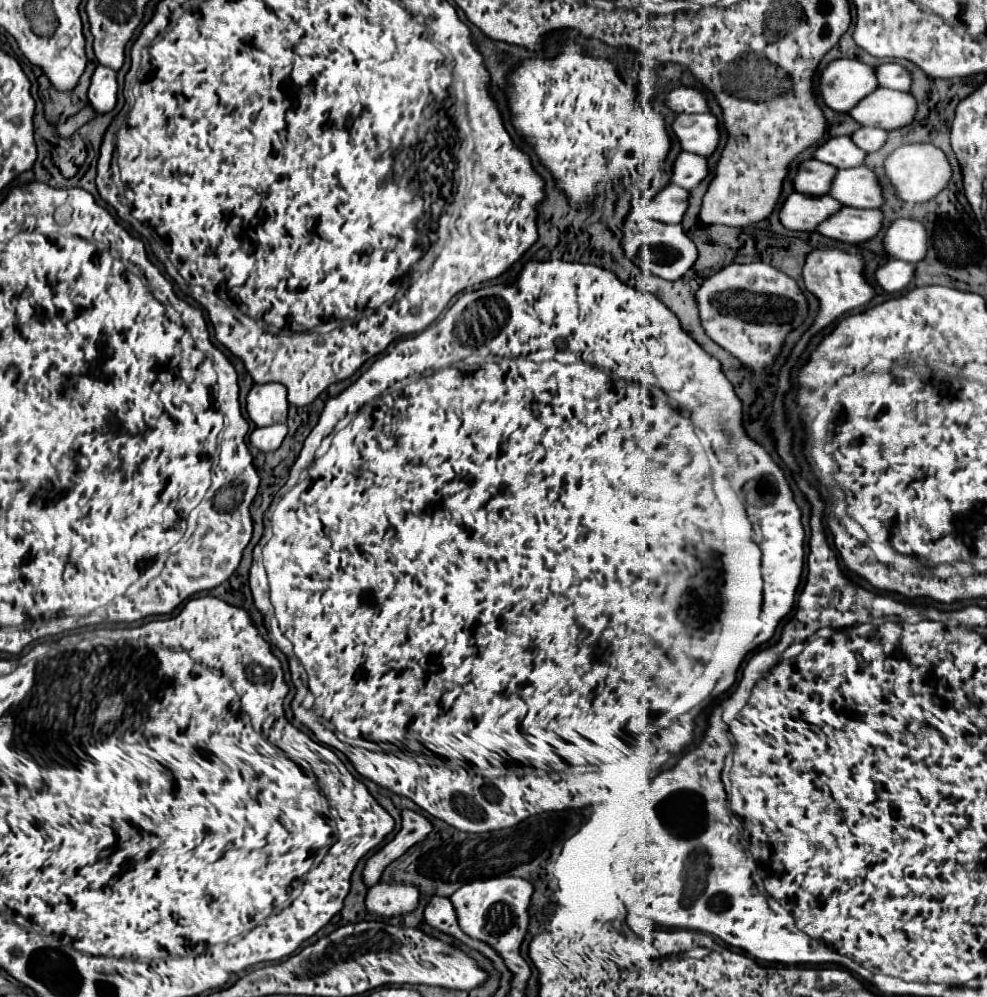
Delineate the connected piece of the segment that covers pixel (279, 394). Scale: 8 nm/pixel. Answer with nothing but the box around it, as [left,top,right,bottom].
[246,383,288,427]

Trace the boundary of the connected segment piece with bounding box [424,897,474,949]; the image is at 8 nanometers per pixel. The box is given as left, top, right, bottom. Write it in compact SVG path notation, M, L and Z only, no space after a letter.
M430 897L426 901L426 909L424 909L424 917L426 917L426 923L430 923L432 927L438 927L440 931L444 933L450 933L454 935L456 939L460 939L464 945L472 947L472 943L464 941L464 933L458 925L458 917L456 917L456 909L452 909L452 901L450 897Z

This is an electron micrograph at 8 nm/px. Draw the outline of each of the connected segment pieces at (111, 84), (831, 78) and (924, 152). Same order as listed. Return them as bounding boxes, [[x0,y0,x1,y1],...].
[[88,65,118,113],[820,59,876,111],[884,143,952,203]]

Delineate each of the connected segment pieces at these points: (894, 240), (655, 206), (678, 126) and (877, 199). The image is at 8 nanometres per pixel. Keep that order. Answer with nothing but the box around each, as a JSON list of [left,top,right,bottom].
[[884,219,928,263],[628,185,688,223],[672,113,720,157],[828,167,884,209]]

